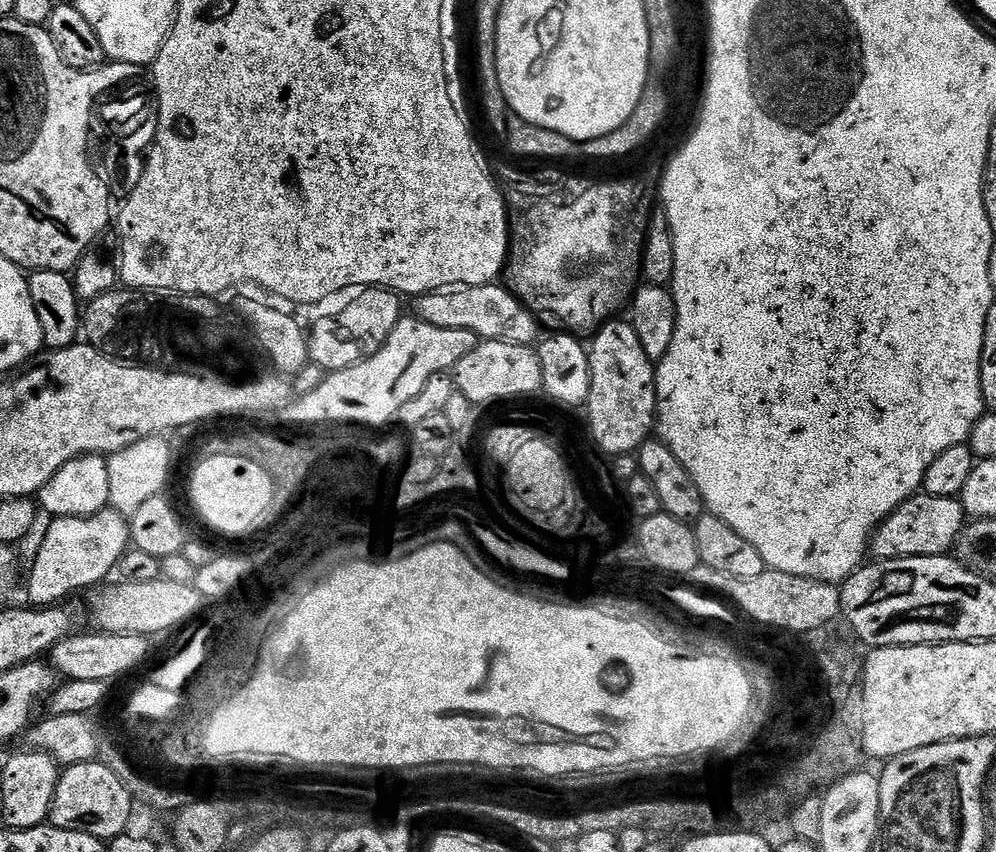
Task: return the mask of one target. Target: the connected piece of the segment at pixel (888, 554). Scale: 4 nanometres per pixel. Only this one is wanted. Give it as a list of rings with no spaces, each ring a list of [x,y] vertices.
[[[917,494],[898,506],[878,525],[870,537],[870,552],[877,561],[915,556],[942,556],[953,551],[960,531],[966,527],[963,503],[950,496]]]

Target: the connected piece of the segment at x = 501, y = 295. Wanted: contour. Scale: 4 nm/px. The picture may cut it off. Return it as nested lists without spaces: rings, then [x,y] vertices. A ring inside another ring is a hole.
[[[493,282],[473,288],[460,286],[455,290],[428,292],[424,296],[415,297],[415,315],[430,326],[473,332],[481,341],[497,340],[511,344],[531,345],[537,339],[538,321],[536,317],[508,291],[507,287],[500,285],[499,288],[498,285],[499,283]]]

